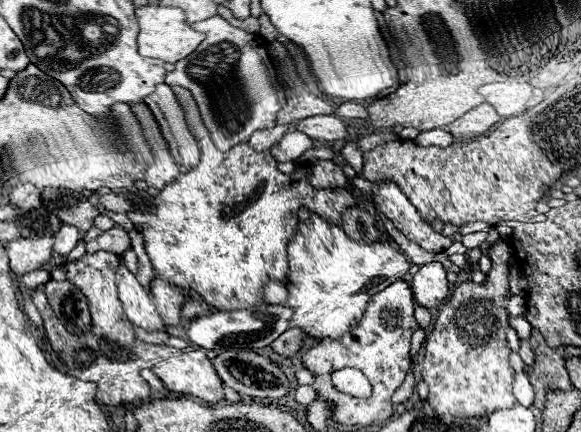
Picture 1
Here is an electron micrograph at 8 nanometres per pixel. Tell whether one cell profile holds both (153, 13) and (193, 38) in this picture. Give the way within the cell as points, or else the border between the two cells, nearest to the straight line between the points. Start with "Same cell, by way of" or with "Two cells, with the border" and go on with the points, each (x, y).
Same cell, by way of (167, 30)

